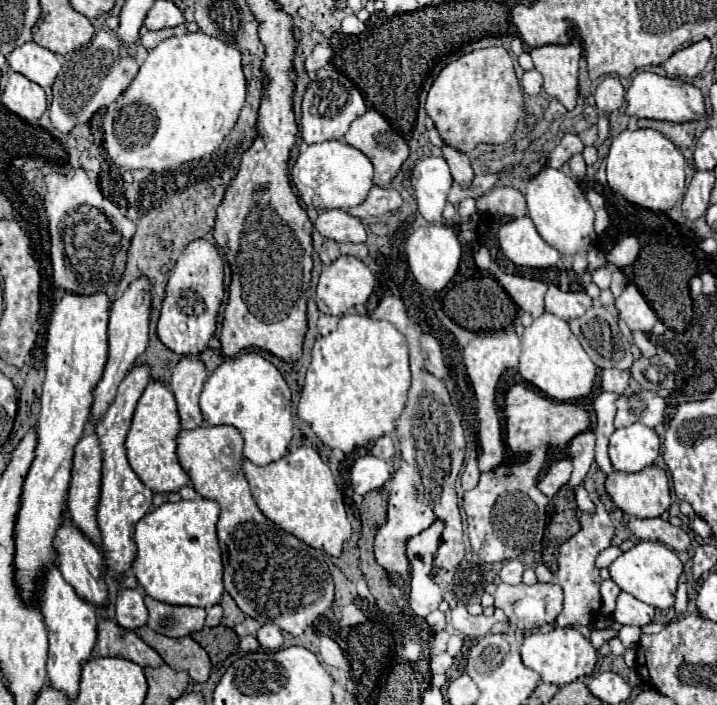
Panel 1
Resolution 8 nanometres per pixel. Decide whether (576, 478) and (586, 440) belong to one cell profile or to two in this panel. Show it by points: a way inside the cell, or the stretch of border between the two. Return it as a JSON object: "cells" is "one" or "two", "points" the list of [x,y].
{"cells":"one","points":[[583,467]]}

